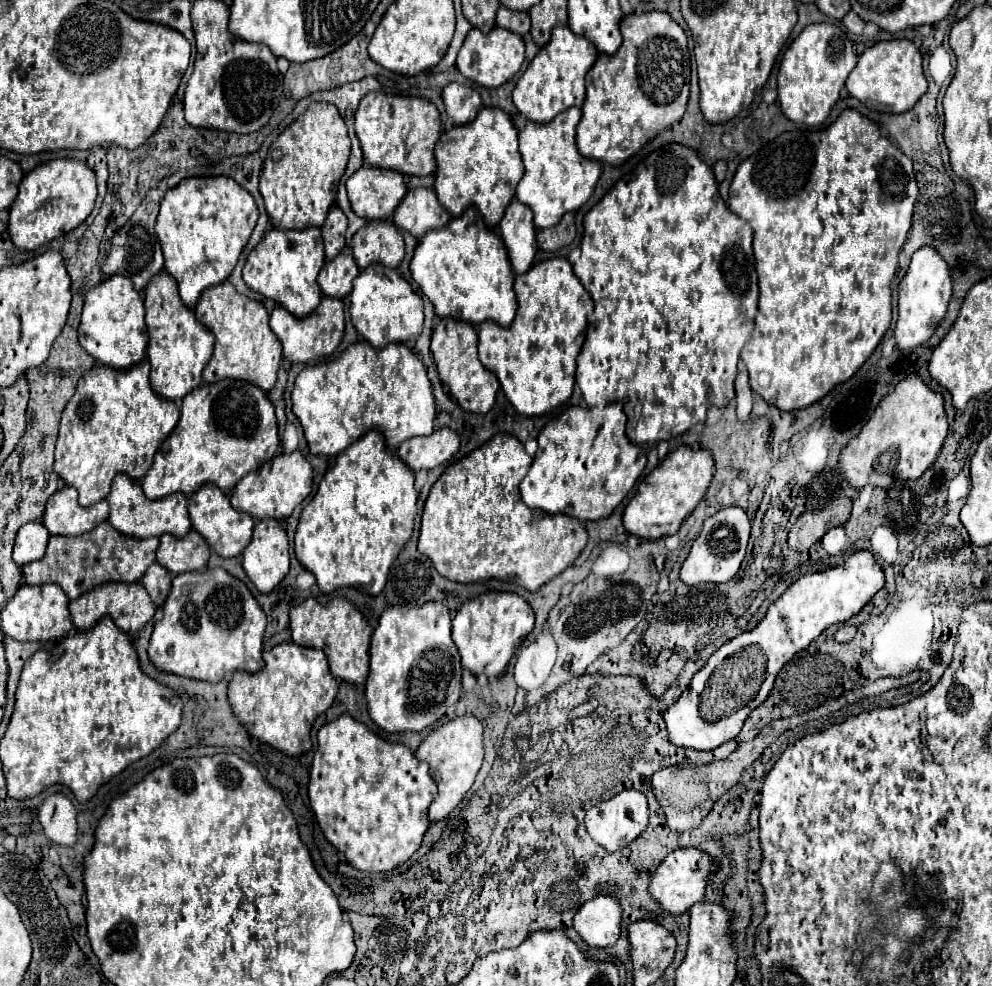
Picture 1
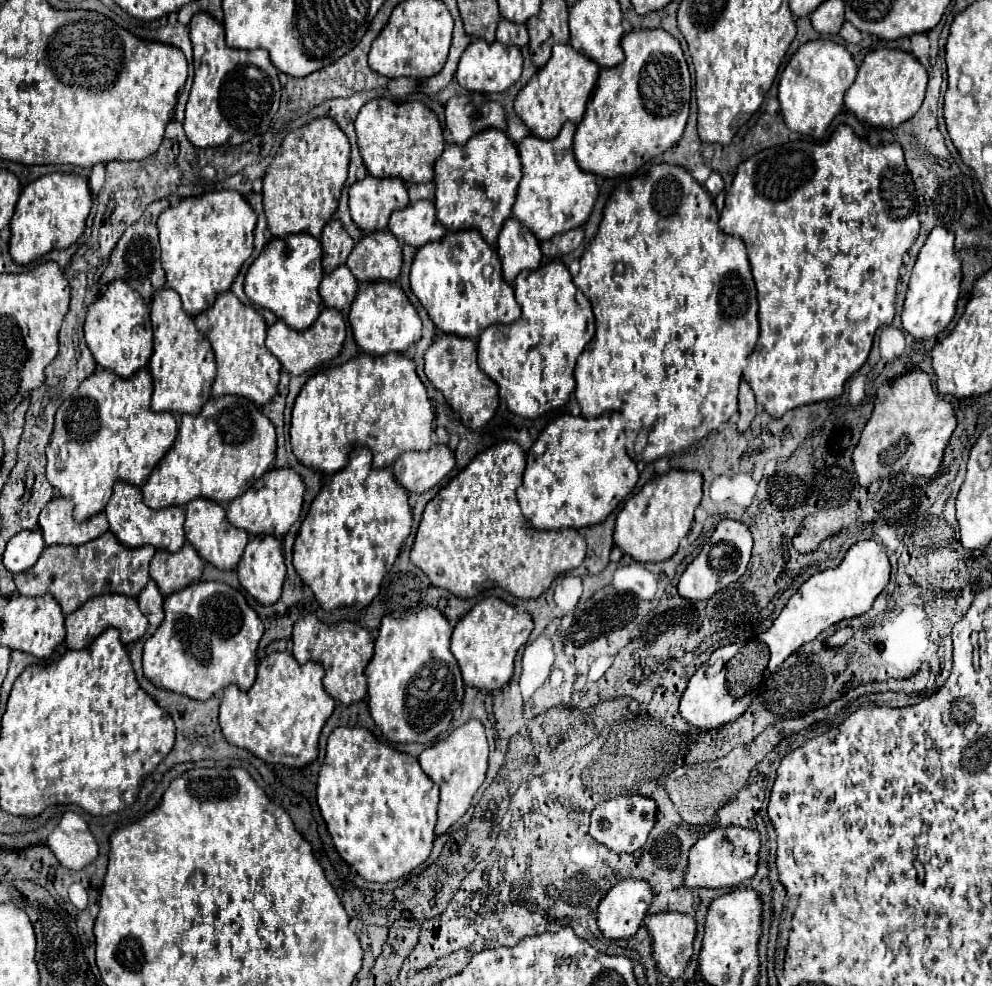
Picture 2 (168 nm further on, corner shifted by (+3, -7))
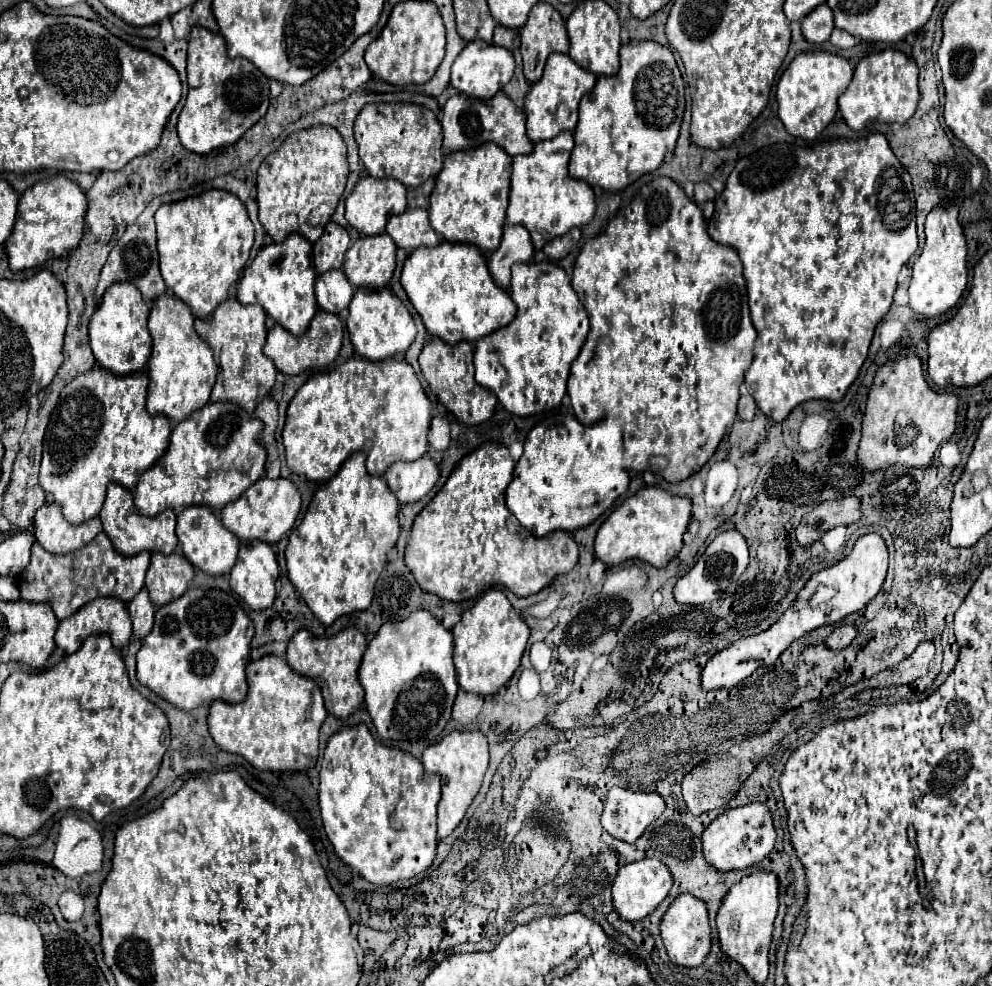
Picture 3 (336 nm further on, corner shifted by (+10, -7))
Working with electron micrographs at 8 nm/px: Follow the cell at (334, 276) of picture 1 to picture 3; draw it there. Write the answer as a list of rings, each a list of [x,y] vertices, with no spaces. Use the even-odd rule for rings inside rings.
[[[337,269],[337,271],[327,271],[317,277],[315,295],[317,295],[317,303],[323,311],[339,315],[343,309],[349,307],[353,295],[355,295],[355,289],[345,279],[345,273],[341,269]]]

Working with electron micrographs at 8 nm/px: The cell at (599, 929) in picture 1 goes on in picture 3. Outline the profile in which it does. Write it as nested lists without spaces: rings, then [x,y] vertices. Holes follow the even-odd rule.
[[[641,859],[619,869],[615,883],[613,883],[613,905],[621,919],[641,921],[643,917],[655,911],[655,907],[669,895],[671,887],[673,887],[673,875],[661,861]]]

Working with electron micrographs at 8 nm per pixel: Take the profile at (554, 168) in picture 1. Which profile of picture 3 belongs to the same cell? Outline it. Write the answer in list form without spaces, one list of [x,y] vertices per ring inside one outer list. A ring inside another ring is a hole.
[[[563,131],[549,141],[537,143],[533,153],[513,157],[507,225],[523,225],[531,233],[537,251],[543,249],[549,239],[555,239],[573,227],[587,225],[595,215],[593,189],[569,175],[567,165],[571,151],[573,133]]]

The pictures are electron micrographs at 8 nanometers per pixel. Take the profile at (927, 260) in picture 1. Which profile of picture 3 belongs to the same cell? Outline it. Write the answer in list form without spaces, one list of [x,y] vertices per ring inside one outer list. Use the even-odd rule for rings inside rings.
[[[935,207],[925,221],[925,247],[913,265],[909,307],[921,317],[937,317],[951,309],[967,285],[967,241],[959,223],[959,207]]]

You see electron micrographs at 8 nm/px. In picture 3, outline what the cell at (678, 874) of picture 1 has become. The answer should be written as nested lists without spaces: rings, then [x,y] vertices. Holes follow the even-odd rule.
[[[749,803],[743,807],[727,809],[703,833],[703,855],[719,871],[745,869],[767,857],[777,841],[773,813],[765,803]]]

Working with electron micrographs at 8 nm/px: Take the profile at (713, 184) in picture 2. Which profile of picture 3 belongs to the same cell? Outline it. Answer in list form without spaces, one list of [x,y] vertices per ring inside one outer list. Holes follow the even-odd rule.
[[[697,183],[695,185],[695,203],[697,205],[701,205],[701,203],[705,203],[705,201],[713,201],[717,197],[717,193],[713,191],[713,187],[709,185],[709,183]]]

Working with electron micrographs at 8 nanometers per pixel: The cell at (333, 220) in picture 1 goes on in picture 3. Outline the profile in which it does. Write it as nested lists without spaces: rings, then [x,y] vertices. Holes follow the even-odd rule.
[[[329,221],[325,227],[325,233],[313,245],[315,271],[321,275],[331,269],[341,269],[345,261],[345,251],[349,249],[349,245],[351,245],[349,233],[341,225]]]

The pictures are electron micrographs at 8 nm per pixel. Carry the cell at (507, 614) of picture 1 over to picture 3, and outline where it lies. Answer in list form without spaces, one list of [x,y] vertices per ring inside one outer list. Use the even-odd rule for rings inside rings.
[[[489,589],[483,597],[463,613],[461,621],[451,629],[455,637],[455,671],[463,691],[477,695],[495,695],[517,671],[527,647],[529,627],[513,609],[509,599],[499,589]]]

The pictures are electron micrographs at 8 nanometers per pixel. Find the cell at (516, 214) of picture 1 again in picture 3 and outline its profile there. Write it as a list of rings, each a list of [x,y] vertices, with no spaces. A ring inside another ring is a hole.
[[[505,225],[501,245],[487,259],[489,273],[493,275],[495,283],[501,289],[507,289],[511,281],[511,265],[525,263],[529,261],[531,255],[533,255],[533,243],[529,231],[525,231],[525,227],[521,225],[513,225],[513,227]]]

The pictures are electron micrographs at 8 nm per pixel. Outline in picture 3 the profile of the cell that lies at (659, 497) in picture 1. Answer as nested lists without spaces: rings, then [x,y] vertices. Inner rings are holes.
[[[643,487],[625,499],[609,519],[599,527],[595,537],[595,557],[609,567],[639,559],[657,569],[667,567],[683,547],[683,533],[691,519],[691,501],[671,495],[661,487]]]

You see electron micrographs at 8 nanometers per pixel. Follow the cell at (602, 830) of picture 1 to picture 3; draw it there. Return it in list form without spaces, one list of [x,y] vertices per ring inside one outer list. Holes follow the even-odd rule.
[[[613,787],[607,795],[601,815],[603,829],[609,835],[635,843],[637,837],[665,811],[665,799],[653,791],[631,791]]]

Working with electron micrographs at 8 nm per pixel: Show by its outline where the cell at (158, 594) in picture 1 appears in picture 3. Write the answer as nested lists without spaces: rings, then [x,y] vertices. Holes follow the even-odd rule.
[[[145,589],[139,591],[139,595],[133,597],[133,601],[127,603],[131,621],[133,621],[133,635],[143,639],[151,627],[153,627],[153,615],[155,615],[155,605],[149,601],[149,595]]]

